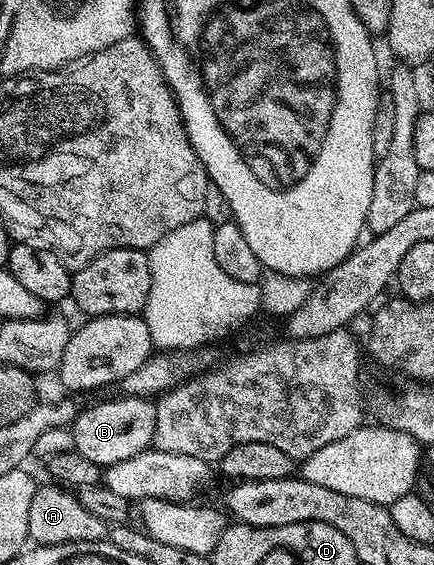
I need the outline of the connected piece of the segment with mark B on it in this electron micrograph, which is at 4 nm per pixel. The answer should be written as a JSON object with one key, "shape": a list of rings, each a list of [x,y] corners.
{"shape":[[[121,394],[120,399],[104,399],[88,408],[77,410],[76,420],[70,425],[74,433],[75,451],[86,461],[94,461],[100,468],[109,467],[126,457],[149,450],[153,446],[156,404],[151,398]]]}

